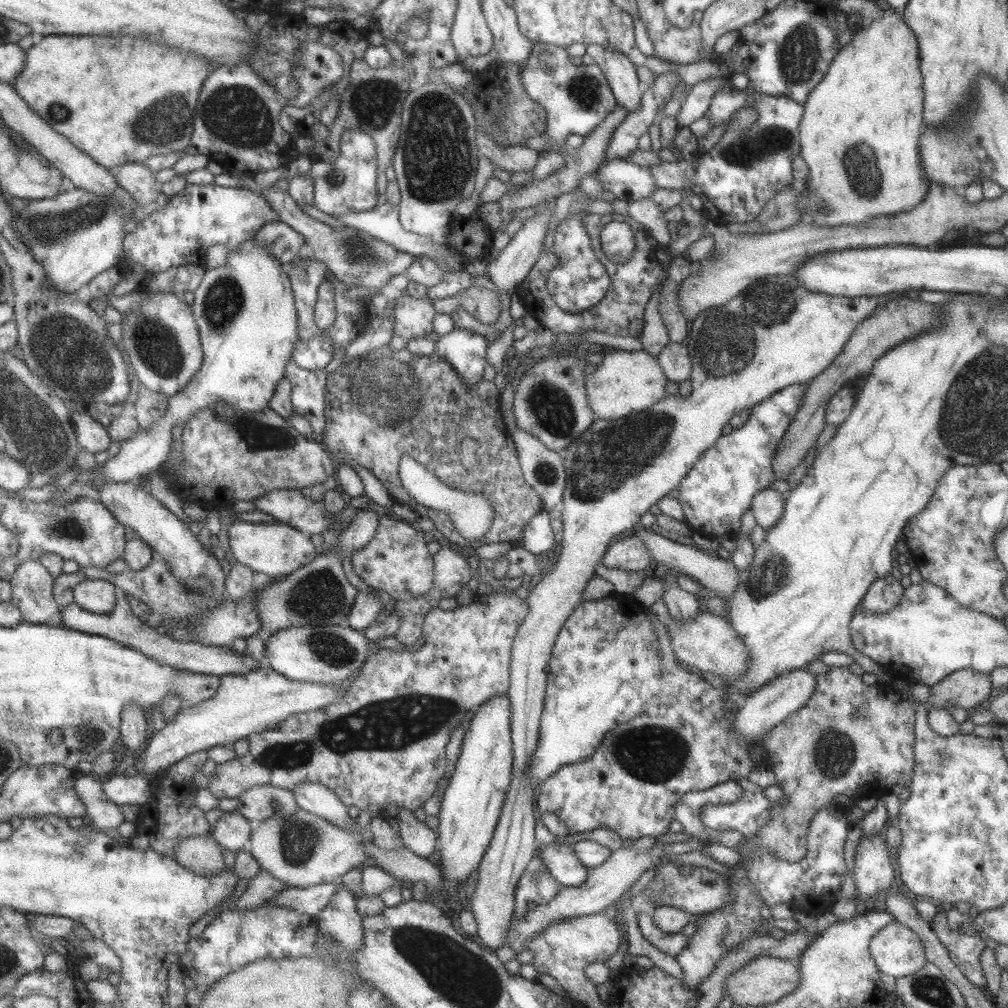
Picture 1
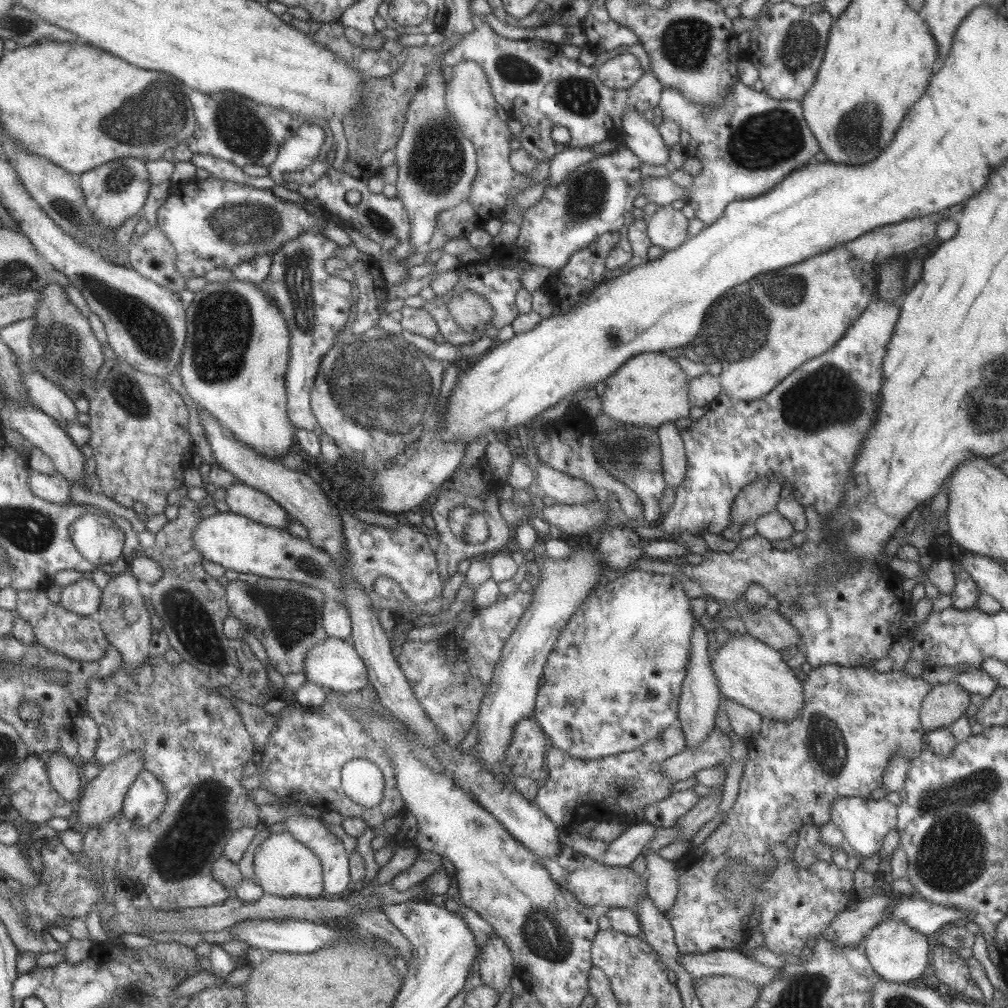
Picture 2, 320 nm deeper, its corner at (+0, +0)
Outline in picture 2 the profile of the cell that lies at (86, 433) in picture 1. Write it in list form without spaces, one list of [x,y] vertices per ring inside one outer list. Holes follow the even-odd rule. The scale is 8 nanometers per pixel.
[[[35,369],[24,374],[24,385],[30,394],[30,400],[43,412],[49,413],[58,421],[76,419],[77,406],[65,390],[51,382],[48,377]]]

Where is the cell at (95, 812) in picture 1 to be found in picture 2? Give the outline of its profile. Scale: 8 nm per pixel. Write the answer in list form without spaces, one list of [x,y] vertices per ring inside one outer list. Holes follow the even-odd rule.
[[[51,753],[49,757],[48,767],[46,769],[50,776],[49,785],[52,786],[61,796],[64,796],[68,801],[77,800],[81,796],[81,765],[74,758],[67,758],[64,753]]]

